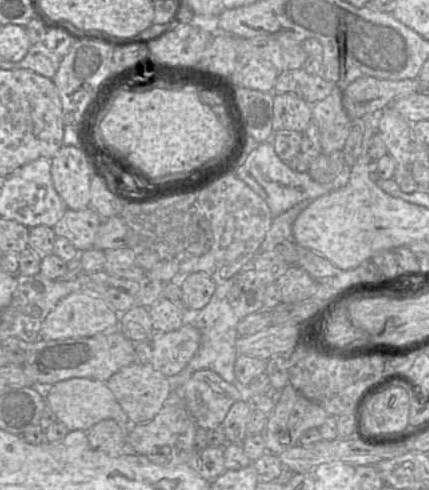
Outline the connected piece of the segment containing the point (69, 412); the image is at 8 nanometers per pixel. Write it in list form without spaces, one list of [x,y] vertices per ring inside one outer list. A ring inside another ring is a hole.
[[[72,378],[59,381],[49,387],[46,404],[55,419],[64,424],[69,430],[88,431],[96,423],[113,419],[124,426],[126,431],[132,423],[117,402],[114,394],[105,382],[89,378]]]

